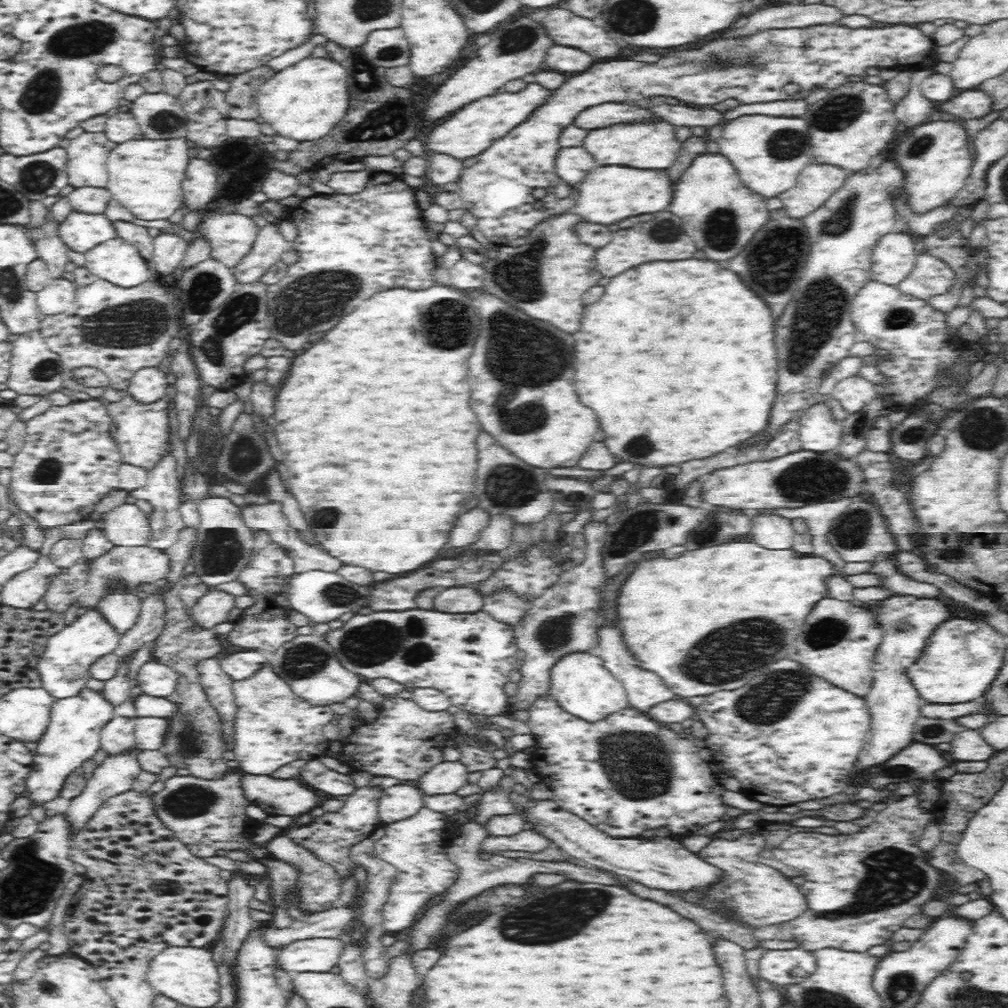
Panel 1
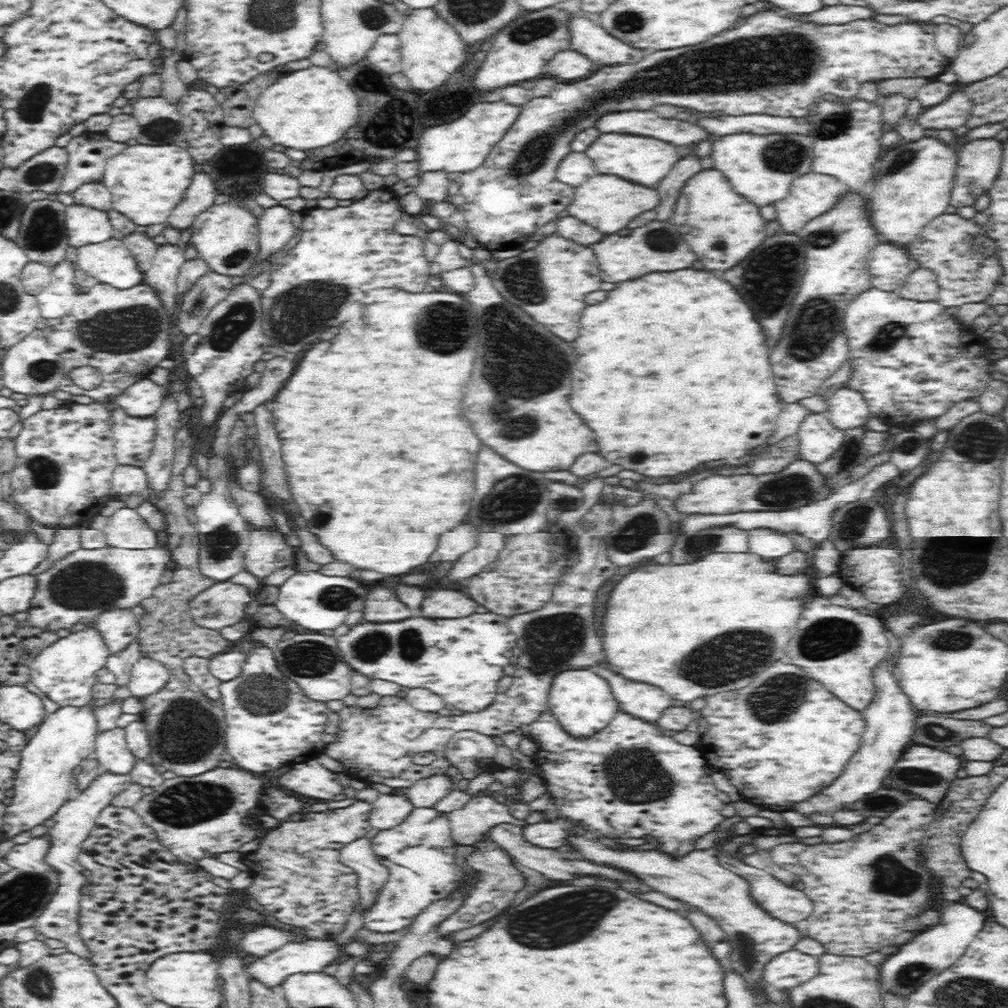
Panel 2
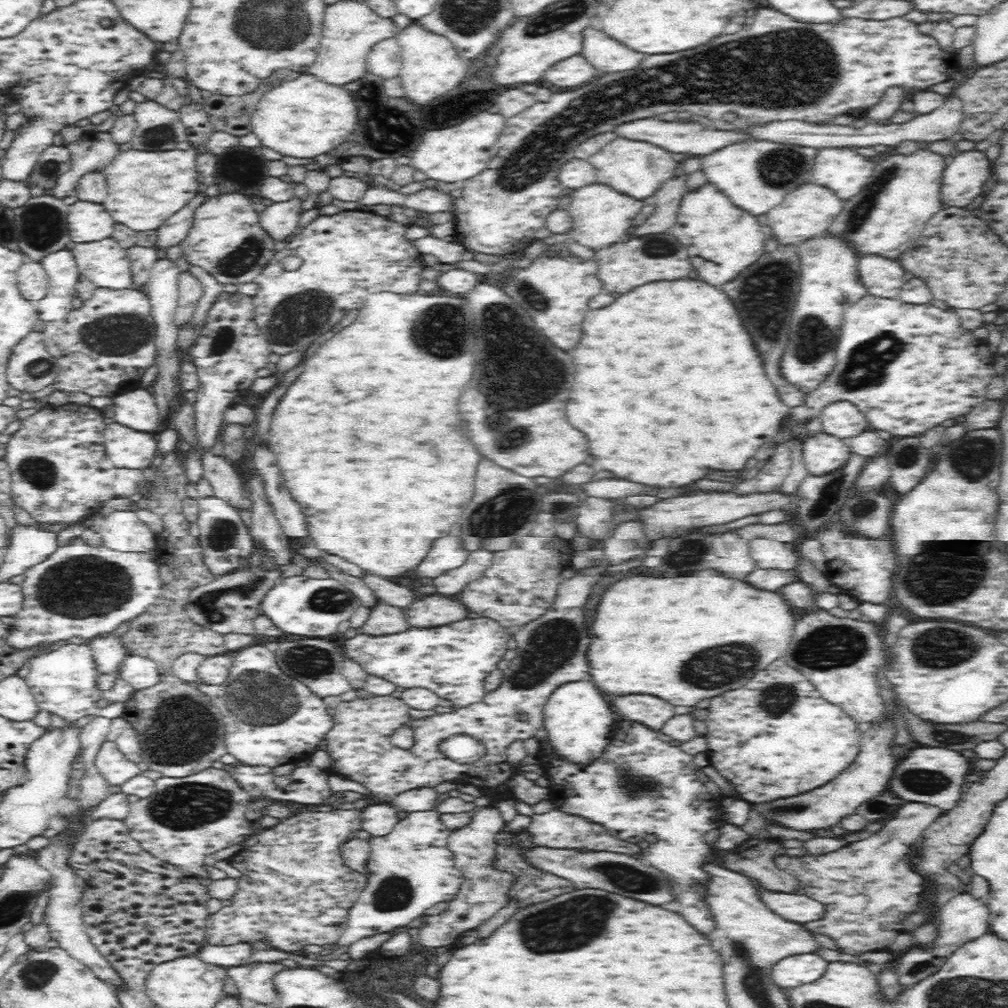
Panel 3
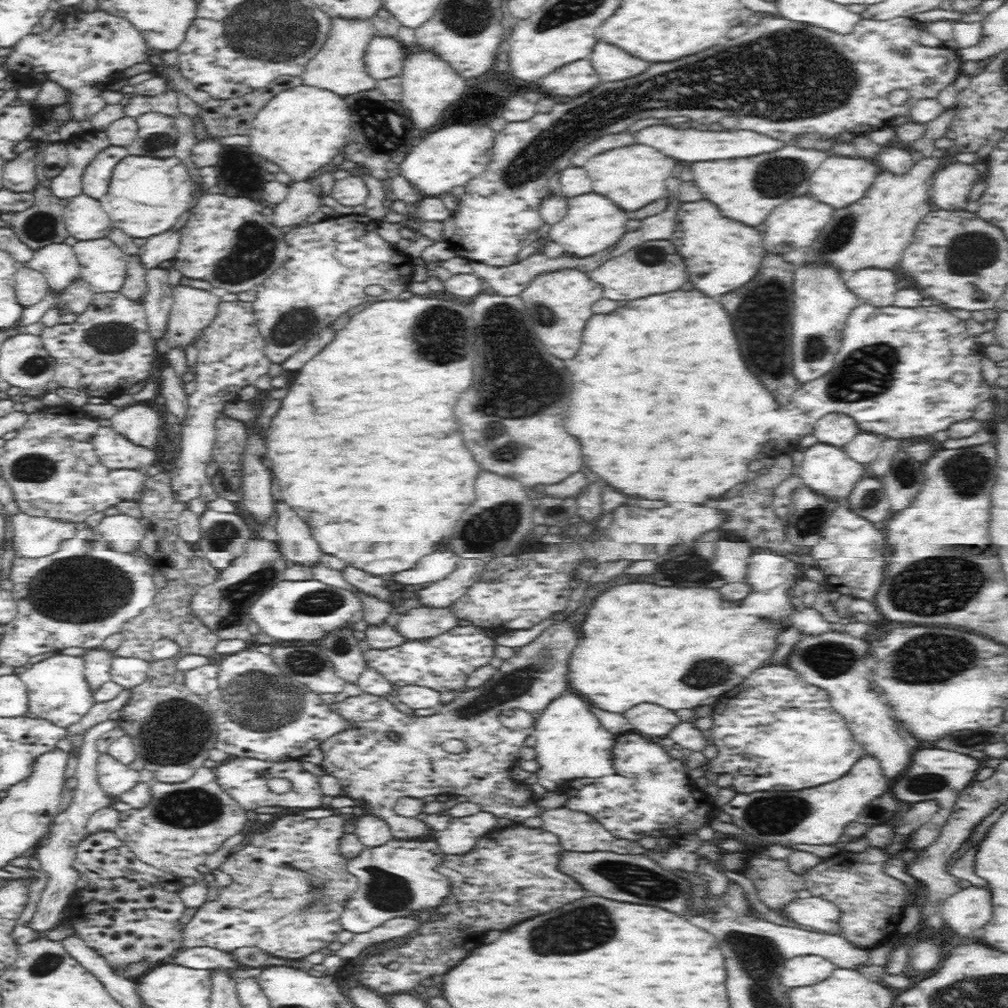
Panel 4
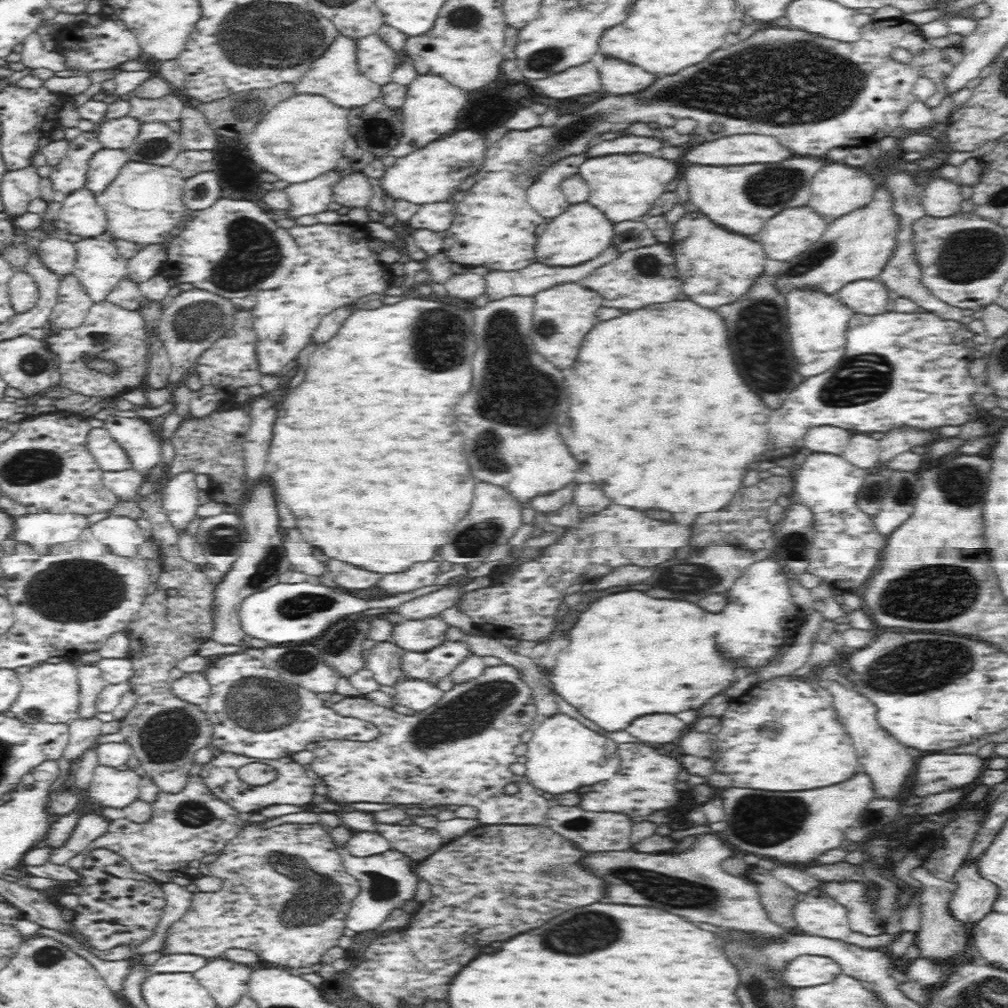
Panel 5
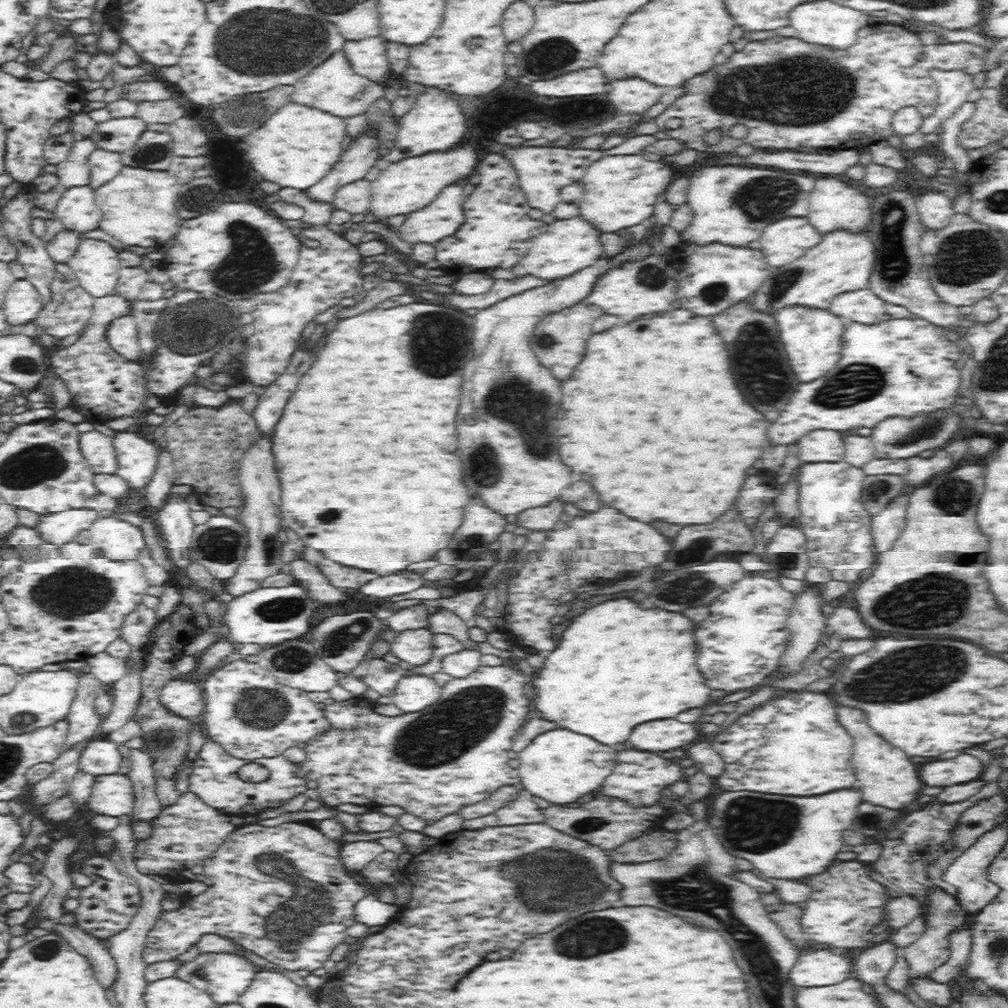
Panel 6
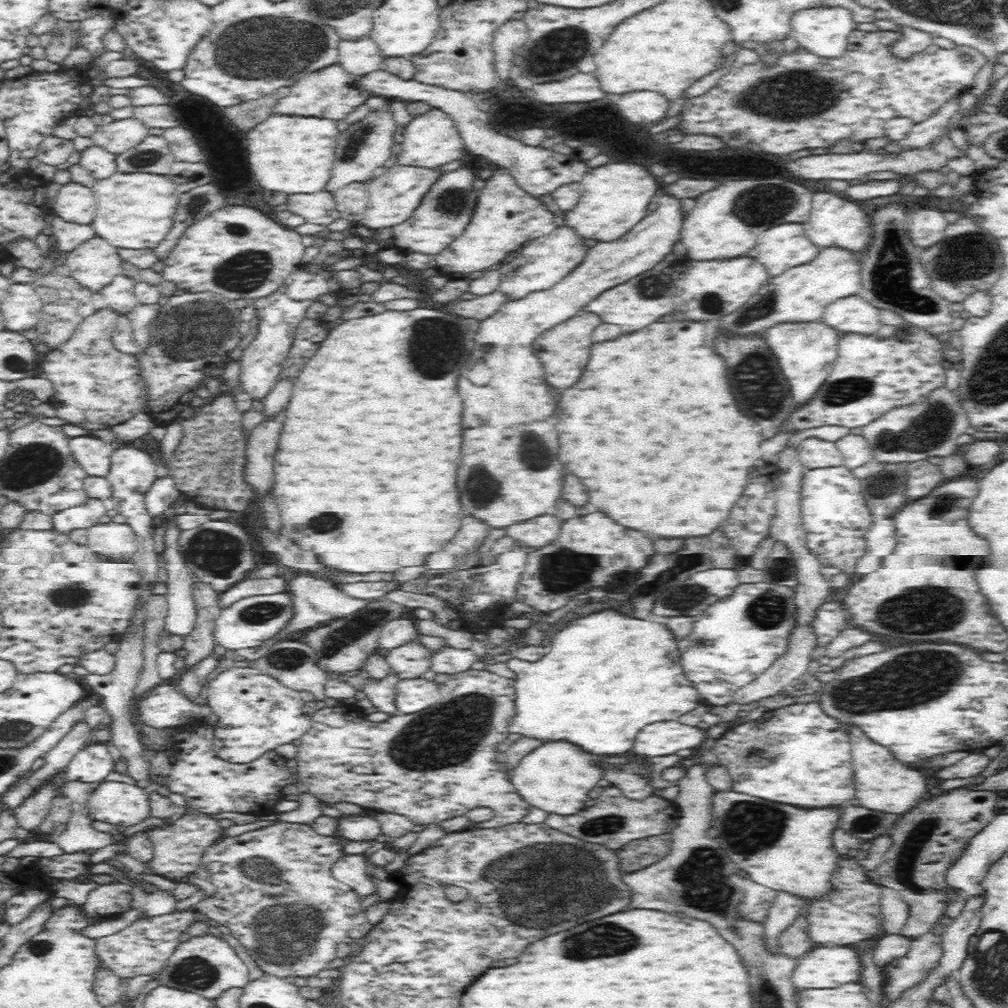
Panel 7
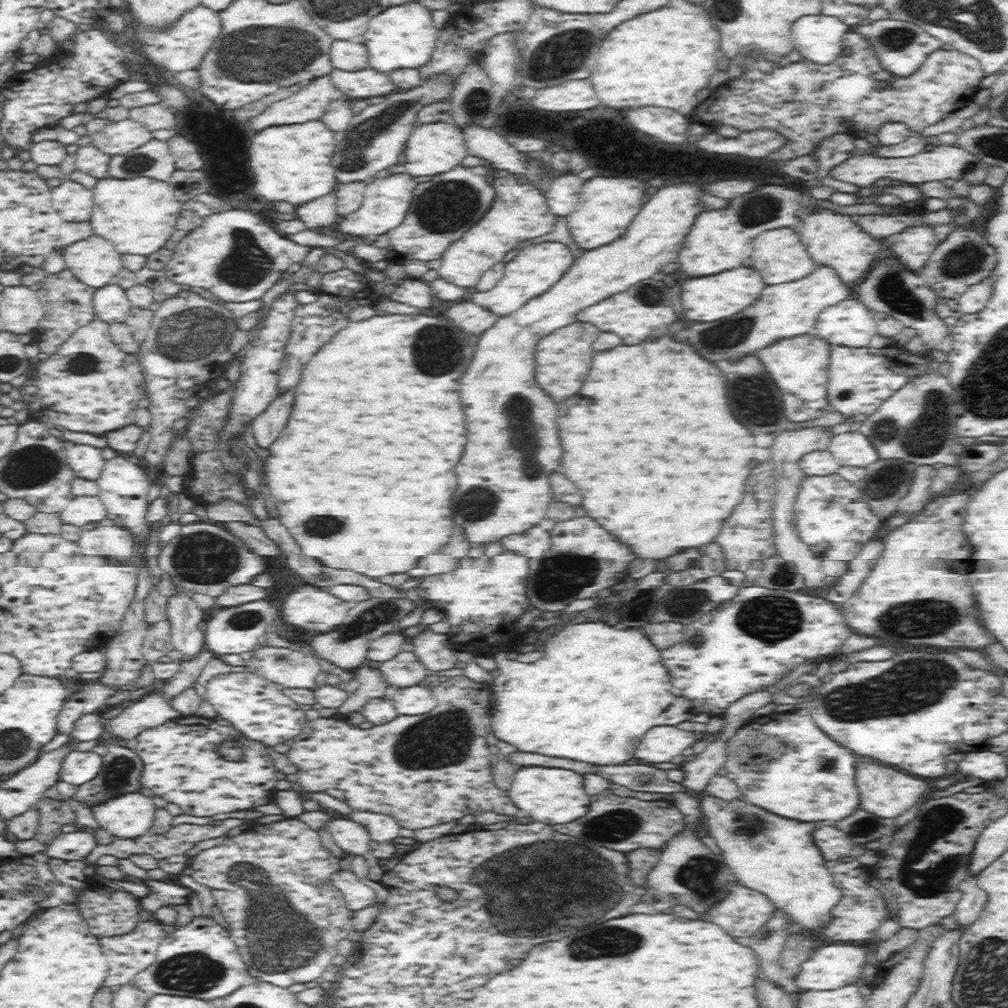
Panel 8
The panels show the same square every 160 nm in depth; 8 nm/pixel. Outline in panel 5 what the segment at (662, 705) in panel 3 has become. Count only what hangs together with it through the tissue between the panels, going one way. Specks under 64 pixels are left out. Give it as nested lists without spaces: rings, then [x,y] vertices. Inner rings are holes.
[[[642,716],[634,720],[626,731],[630,732],[638,742],[644,742],[648,746],[660,746],[660,744],[672,744],[678,738],[692,730],[692,726],[684,724],[676,716]]]

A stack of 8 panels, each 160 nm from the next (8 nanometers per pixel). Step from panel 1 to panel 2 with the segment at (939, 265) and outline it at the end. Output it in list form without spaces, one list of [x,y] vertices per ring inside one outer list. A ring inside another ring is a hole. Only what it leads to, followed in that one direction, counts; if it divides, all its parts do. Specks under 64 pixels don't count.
[[[913,267],[904,286],[898,290],[901,297],[916,302],[936,301],[938,292],[935,276],[922,267]]]

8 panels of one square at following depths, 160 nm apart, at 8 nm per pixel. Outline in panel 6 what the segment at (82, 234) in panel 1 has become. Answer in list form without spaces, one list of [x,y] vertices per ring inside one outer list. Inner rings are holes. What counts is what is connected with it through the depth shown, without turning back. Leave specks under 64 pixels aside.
[[[74,186],[62,189],[62,196],[52,211],[61,228],[88,233],[100,226],[101,211],[95,202],[90,186]]]

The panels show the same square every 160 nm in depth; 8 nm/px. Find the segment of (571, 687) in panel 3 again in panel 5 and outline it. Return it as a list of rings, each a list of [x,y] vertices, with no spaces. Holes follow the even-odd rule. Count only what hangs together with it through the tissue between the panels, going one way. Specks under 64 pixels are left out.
[[[563,710],[552,718],[538,721],[532,727],[533,736],[526,743],[524,755],[526,756],[525,777],[528,782],[538,790],[544,790],[555,796],[579,792],[584,786],[594,786],[598,782],[610,780],[616,774],[620,758],[616,754],[617,744],[602,733],[598,733],[574,716]]]

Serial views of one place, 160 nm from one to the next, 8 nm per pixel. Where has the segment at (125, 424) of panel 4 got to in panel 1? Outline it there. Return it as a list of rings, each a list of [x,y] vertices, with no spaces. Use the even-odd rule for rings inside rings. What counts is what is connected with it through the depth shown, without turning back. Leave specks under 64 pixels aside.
[[[140,370],[130,380],[130,386],[126,392],[138,404],[154,404],[167,396],[168,383],[165,376],[166,374],[162,372],[162,378],[160,378],[160,374],[156,370]]]

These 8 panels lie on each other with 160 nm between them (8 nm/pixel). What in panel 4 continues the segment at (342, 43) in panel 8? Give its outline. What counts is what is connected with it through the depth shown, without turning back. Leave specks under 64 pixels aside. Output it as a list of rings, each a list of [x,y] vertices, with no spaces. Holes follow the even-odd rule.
[[[374,35],[364,51],[366,72],[376,81],[398,77],[405,60],[405,48],[398,38]]]

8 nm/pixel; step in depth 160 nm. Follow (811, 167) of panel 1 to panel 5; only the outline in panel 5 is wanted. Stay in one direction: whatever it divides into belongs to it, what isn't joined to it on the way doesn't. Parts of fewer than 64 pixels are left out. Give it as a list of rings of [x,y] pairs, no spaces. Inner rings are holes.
[[[798,206],[797,208],[788,208],[777,216],[768,219],[758,236],[754,238],[754,241],[758,240],[764,253],[772,261],[788,262],[794,260],[796,256],[807,252],[808,248],[811,248],[812,244],[815,244],[820,236],[826,232],[826,228],[828,228],[828,222],[816,215],[812,208]]]

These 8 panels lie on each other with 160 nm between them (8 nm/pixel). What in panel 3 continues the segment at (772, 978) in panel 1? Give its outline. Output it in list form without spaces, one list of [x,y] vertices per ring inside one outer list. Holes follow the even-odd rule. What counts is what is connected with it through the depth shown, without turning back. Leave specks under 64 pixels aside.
[[[818,953],[789,956],[772,968],[773,982],[786,990],[814,983],[824,976],[828,964]]]

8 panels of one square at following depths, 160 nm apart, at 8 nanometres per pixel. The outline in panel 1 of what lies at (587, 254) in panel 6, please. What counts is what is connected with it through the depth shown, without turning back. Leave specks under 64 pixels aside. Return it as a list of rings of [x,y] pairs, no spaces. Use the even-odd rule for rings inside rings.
[[[596,166],[592,169],[584,181],[575,187],[578,192],[575,206],[568,214],[574,214],[581,218],[582,221],[589,223],[610,226],[610,224],[618,224],[620,220],[626,220],[630,216],[638,216],[638,214],[661,214],[662,210],[672,202],[675,186],[668,181],[667,171],[637,171],[634,168],[626,168],[621,166]]]

